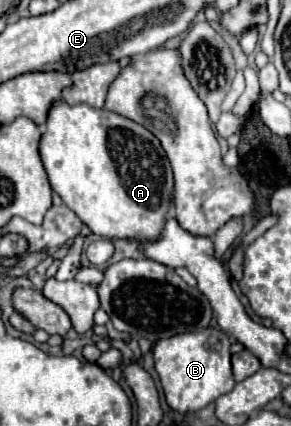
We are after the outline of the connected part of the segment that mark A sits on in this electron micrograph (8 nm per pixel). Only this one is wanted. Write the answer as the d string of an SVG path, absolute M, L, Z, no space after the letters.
M58 101L50 109L48 123L40 139L40 155L52 189L94 235L136 243L154 243L162 237L164 225L174 213L174 175L160 141L146 127L108 109Z

